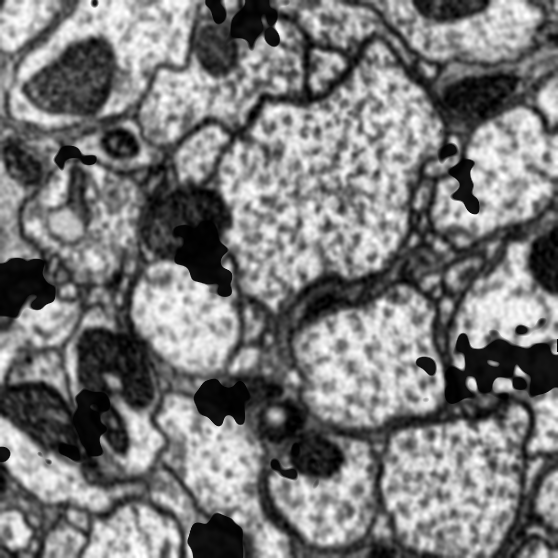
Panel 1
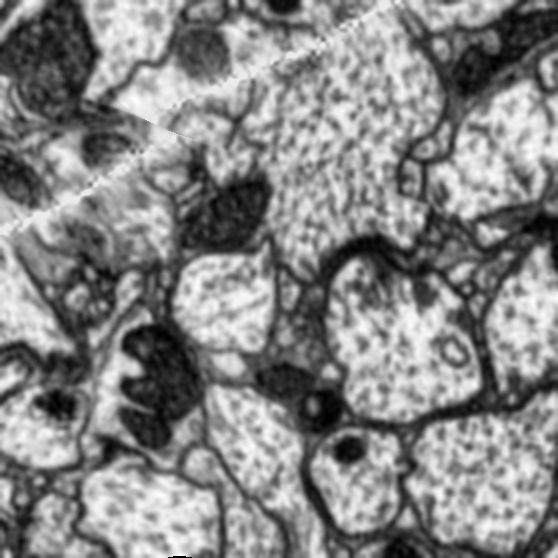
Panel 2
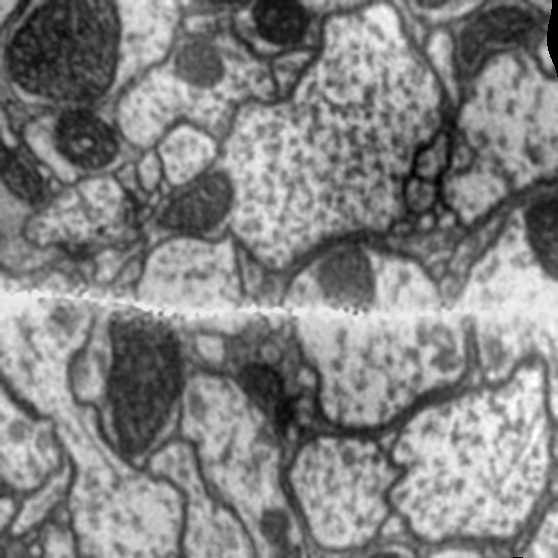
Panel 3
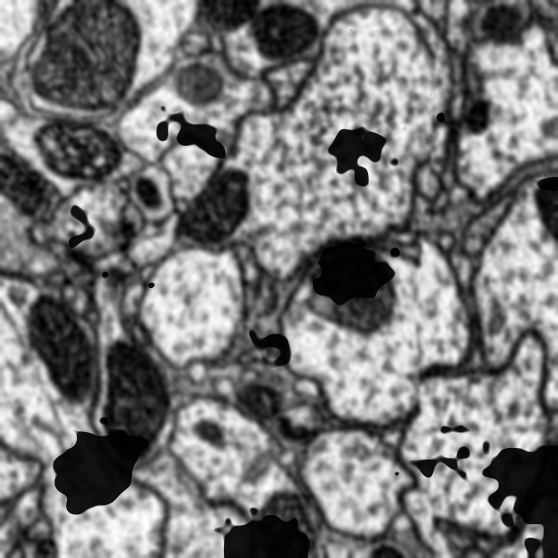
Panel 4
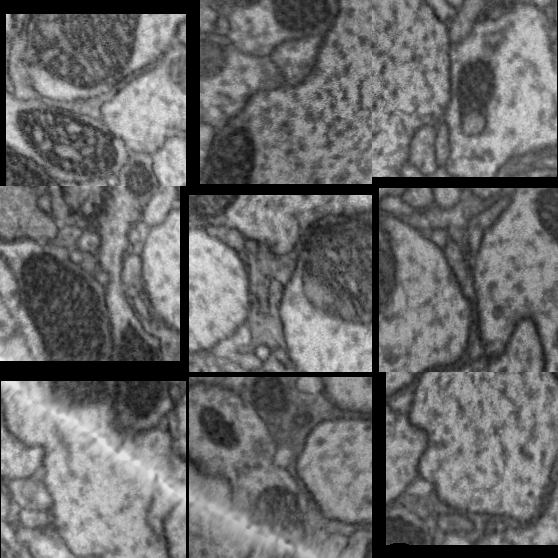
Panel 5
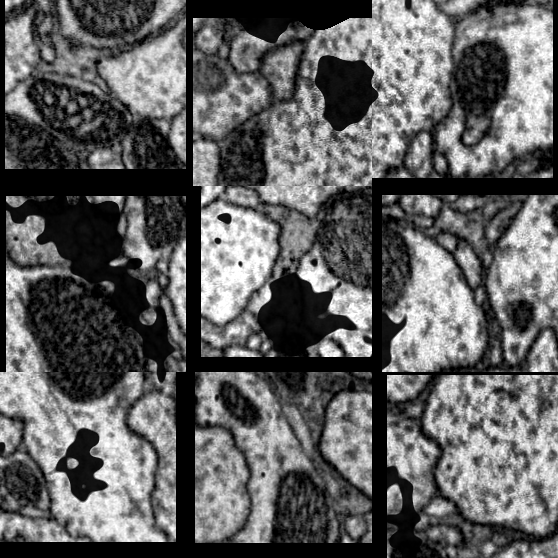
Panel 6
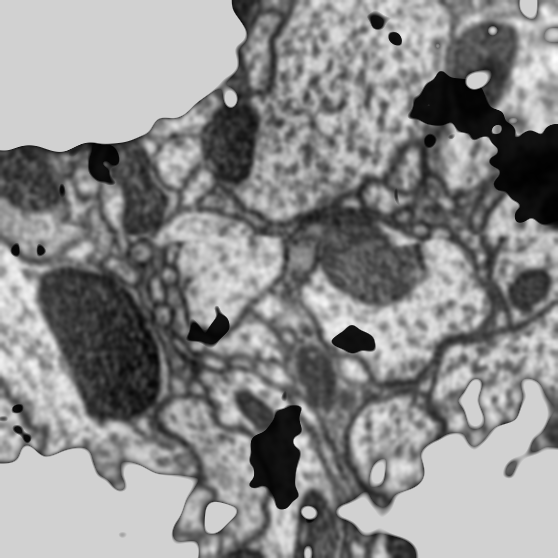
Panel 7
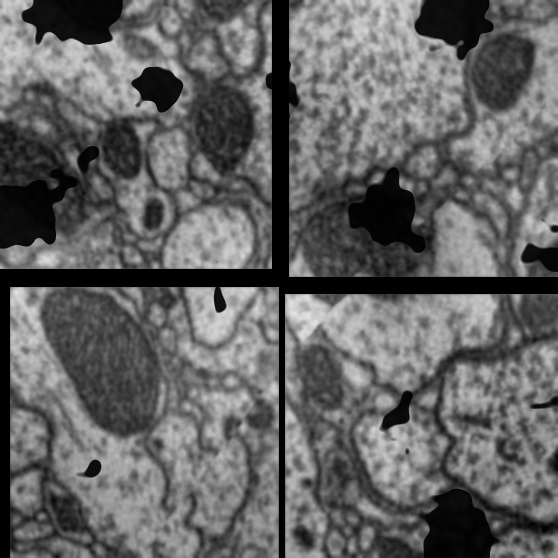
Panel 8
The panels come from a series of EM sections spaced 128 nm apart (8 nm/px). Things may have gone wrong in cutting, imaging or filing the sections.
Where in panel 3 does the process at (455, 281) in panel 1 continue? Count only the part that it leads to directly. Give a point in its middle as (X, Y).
(474, 244)

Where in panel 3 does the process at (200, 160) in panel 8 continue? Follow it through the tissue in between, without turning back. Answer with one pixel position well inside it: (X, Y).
(109, 261)

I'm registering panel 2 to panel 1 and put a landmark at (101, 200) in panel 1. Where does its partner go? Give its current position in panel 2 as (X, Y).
(122, 207)

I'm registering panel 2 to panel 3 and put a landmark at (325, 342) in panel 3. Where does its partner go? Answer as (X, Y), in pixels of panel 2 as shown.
(351, 336)

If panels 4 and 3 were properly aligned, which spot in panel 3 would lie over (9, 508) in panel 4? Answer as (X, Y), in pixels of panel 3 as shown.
(28, 492)

